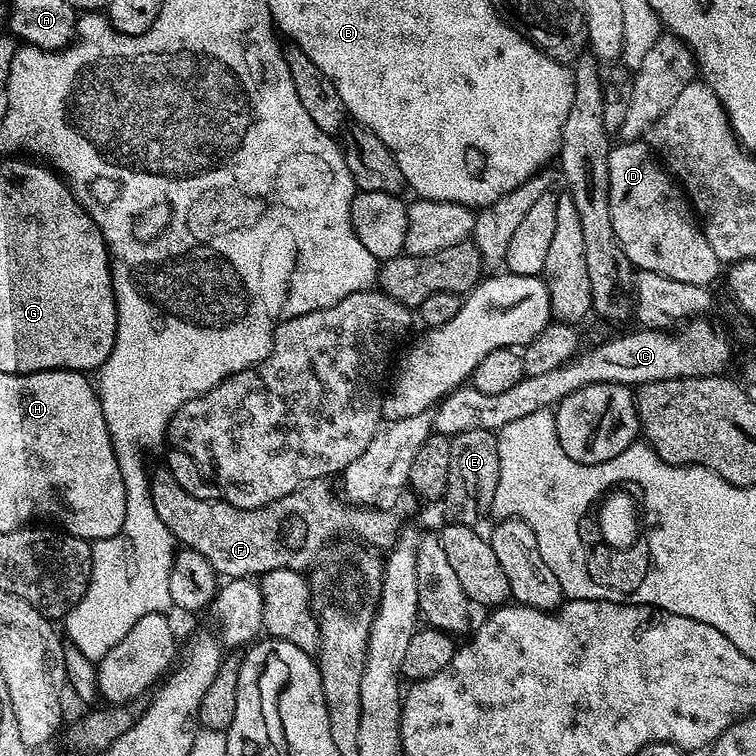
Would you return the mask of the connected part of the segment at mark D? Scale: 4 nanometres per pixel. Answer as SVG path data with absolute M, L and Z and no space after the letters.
M643 139L616 142L609 147L608 165L610 166L610 219L614 221L614 234L618 234L618 242L622 242L622 250L626 250L626 258L630 258L633 269L654 274L666 274L666 278L674 278L677 282L694 282L705 286L715 285L716 275L722 272L722 261L714 254L710 242L706 242L706 234L690 203L689 197L682 191L681 185L670 175L669 169L654 155Z

